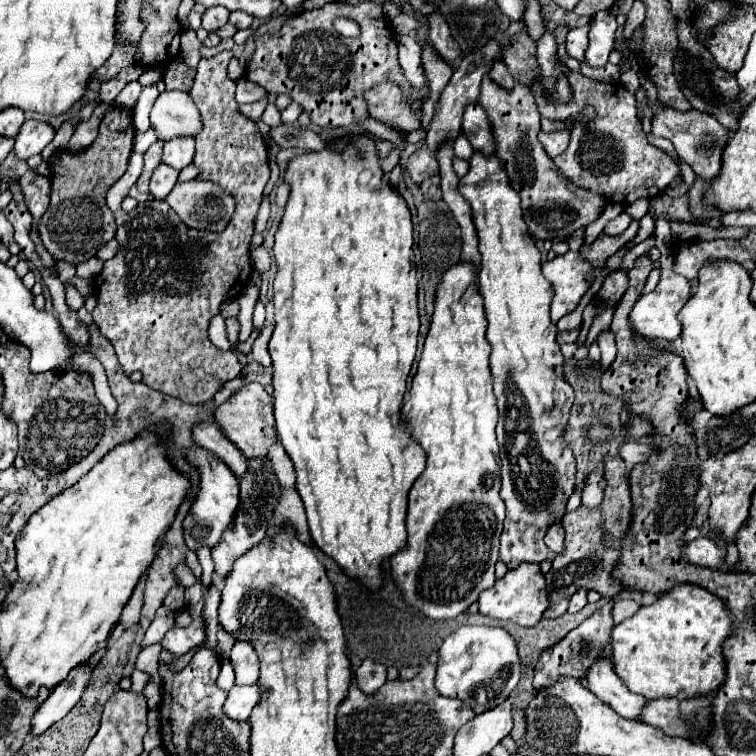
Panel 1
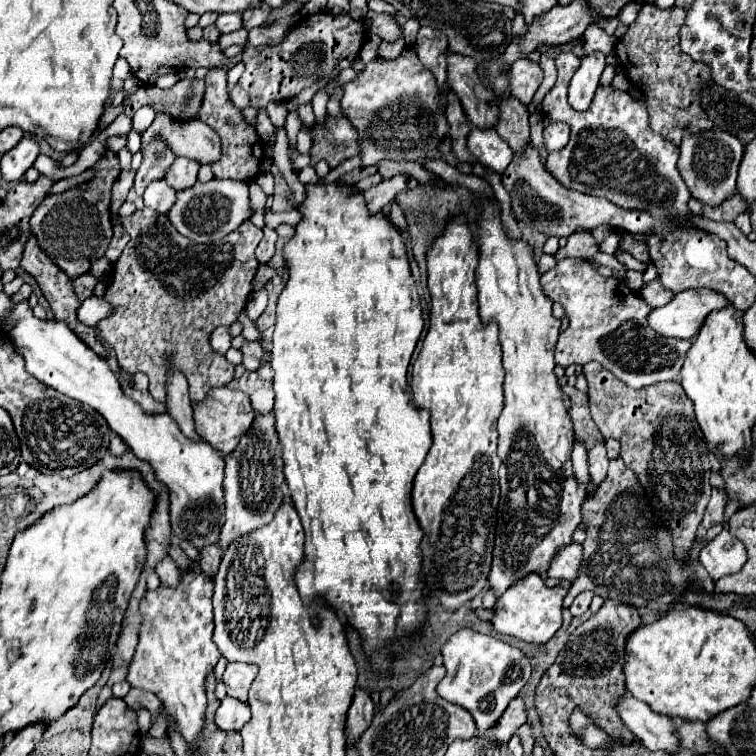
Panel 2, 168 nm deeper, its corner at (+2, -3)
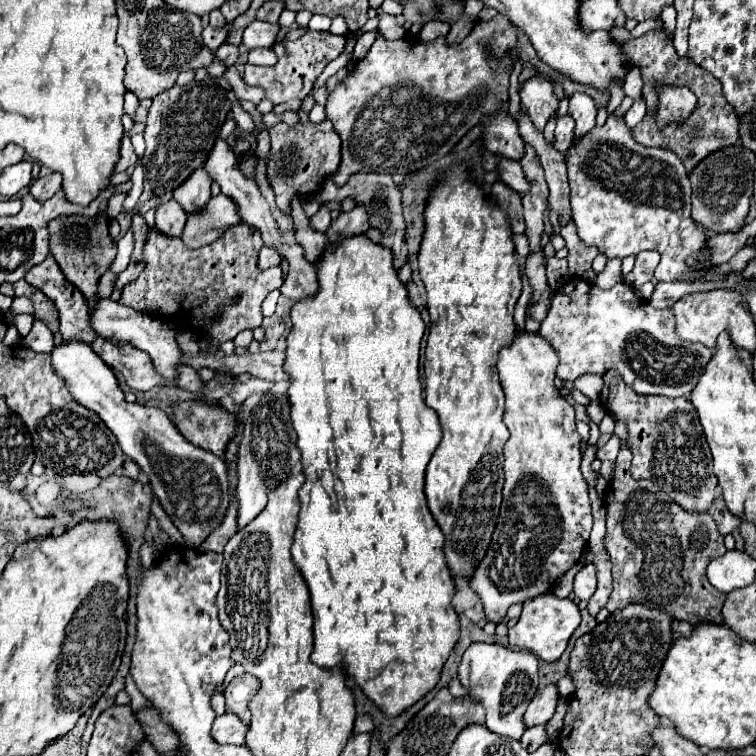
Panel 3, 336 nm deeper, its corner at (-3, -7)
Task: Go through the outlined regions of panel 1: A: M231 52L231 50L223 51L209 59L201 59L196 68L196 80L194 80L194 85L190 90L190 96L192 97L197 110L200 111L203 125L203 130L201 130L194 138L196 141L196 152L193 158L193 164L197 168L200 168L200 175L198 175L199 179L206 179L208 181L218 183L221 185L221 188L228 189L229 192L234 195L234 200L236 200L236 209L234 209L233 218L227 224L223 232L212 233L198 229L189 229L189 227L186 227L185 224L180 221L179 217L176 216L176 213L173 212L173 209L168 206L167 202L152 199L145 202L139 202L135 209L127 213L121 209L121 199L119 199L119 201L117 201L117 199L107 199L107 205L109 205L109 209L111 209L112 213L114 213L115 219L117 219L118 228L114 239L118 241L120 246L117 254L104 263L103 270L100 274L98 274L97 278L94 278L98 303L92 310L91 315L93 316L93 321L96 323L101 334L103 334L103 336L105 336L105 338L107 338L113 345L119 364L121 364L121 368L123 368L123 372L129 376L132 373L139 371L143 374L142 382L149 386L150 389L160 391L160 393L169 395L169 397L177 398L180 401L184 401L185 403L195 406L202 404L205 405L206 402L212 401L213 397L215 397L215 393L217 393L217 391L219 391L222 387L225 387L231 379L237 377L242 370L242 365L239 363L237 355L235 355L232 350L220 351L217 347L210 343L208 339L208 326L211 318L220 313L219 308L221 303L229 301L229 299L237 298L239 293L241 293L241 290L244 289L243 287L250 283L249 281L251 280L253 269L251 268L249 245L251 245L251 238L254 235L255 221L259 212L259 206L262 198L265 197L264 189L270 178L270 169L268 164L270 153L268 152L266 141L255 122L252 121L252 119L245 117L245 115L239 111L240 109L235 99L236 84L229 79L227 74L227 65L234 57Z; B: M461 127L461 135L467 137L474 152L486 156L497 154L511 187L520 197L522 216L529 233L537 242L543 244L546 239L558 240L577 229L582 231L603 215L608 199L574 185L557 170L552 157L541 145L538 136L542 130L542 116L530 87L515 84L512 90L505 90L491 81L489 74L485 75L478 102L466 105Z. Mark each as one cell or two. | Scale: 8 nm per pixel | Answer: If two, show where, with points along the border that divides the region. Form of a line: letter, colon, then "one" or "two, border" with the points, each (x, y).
A: one
B: two, border (478, 102), (489, 119), (496, 153)

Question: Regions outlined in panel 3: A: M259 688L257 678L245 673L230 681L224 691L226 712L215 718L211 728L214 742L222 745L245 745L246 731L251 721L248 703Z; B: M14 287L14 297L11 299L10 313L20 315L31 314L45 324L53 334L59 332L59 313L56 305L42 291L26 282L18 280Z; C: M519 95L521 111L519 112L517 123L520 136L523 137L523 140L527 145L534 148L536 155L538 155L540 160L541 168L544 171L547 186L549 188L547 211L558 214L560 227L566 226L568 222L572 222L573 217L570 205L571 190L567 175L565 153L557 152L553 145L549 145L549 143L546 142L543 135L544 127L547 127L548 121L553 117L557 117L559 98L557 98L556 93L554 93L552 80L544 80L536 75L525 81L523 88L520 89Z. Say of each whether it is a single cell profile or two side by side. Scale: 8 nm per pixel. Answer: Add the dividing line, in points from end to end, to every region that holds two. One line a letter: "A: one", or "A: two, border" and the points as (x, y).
A: two, border (227, 711), (234, 714), (247, 725)
B: two, border (14, 297), (16, 295), (27, 297), (33, 304), (33, 315)
C: two, border (521, 111), (524, 112), (537, 130), (542, 131)

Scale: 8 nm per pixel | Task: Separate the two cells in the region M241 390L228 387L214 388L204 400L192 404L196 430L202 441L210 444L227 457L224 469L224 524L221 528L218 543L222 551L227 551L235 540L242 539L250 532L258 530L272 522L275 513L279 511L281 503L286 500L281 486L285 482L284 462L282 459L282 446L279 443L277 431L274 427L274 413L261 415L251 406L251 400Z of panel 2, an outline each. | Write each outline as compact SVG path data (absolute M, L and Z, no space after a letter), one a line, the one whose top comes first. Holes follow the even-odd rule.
M221 387L211 390L201 402L192 404L196 430L202 441L219 450L222 455L231 454L238 447L242 436L247 435L254 424L256 412L249 397L241 390Z
M256 413L253 427L224 459L224 524L218 539L222 551L227 551L235 540L271 523L280 504L287 498L281 490L285 482L284 462L274 424L274 413Z

